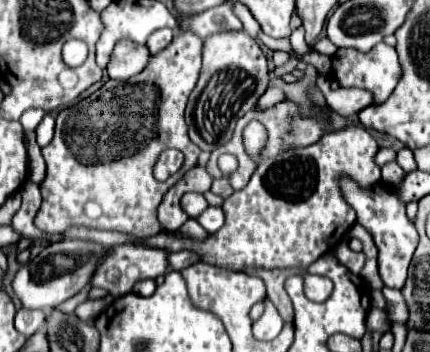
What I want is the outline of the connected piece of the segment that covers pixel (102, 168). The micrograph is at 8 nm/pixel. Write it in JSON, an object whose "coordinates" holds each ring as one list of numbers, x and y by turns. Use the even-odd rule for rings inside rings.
{"coordinates":[[189,30,177,32,173,42,165,50,161,50,161,54,151,56,143,72,127,82,107,80,89,98,59,112,55,136,41,150,47,164,47,176,41,184,43,204,37,214,37,226,41,226,41,230,61,234,71,226,87,226,95,230,127,232,137,238,149,238,161,232,161,224,157,220,157,196,163,196,163,184,171,184,171,180,159,182,153,178,153,166,157,164,157,158,165,150,177,148,185,154,185,164,193,168,201,154,201,150,189,140,183,120,187,98,199,78,201,50,203,38,197,38,197,34],[115,194,121,194,121,200,117,204,119,208,115,208]]}

